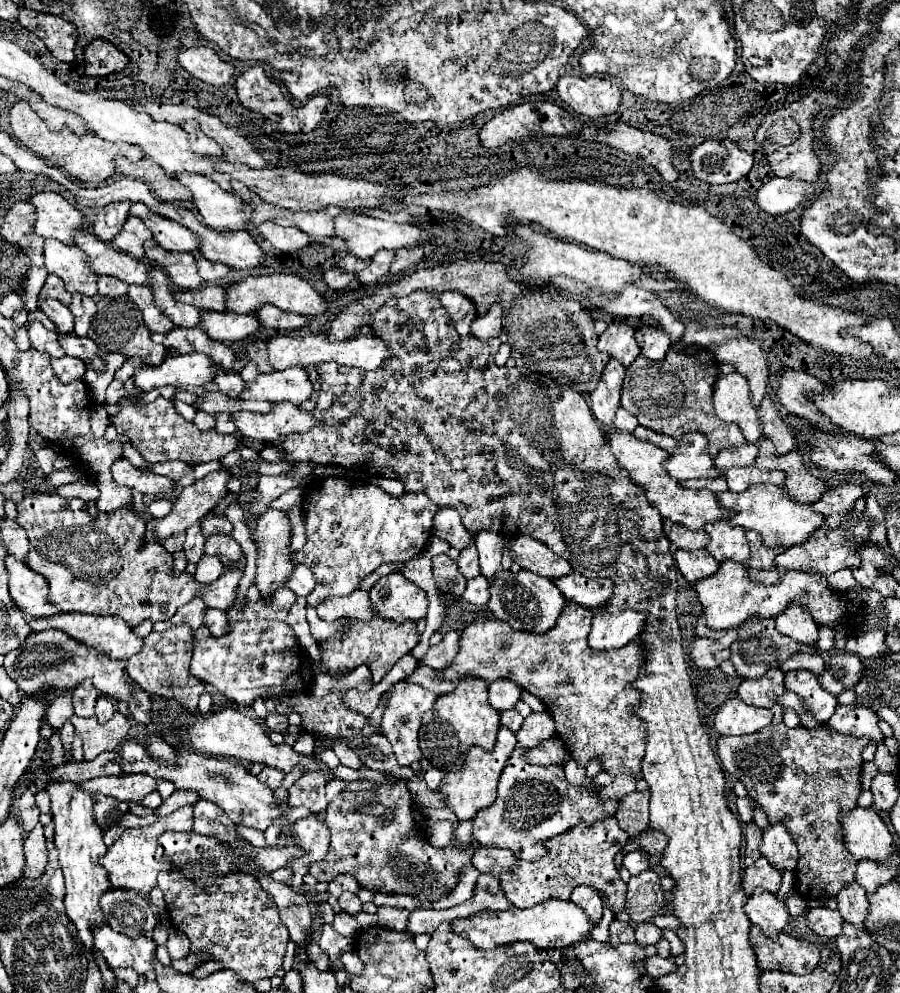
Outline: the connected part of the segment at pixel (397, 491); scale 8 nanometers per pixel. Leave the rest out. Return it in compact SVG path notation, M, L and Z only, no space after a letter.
M379 478L379 480L377 480L377 486L381 486L385 492L389 492L389 494L391 494L391 496L395 496L395 498L399 498L399 496L407 494L407 492L403 490L403 484L397 484L395 480L385 480L385 478Z

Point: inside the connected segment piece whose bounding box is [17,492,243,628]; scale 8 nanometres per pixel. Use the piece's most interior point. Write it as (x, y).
(96, 563)

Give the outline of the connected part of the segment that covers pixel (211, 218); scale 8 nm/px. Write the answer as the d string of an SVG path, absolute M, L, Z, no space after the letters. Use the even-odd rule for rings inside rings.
M179 174L175 178L193 192L195 208L205 226L217 232L247 230L247 214L251 214L251 206L247 206L235 194L221 190L217 182L201 174Z

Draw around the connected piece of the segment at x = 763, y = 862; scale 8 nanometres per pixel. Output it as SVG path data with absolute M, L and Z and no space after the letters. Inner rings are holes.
M759 858L755 864L751 864L751 866L747 866L745 868L745 874L743 874L743 890L745 890L745 894L749 896L757 886L761 886L761 888L765 888L765 890L769 890L769 892L777 892L779 890L779 882L781 882L781 876L783 876L783 872L779 872L779 870L775 870L769 862L767 862L767 858Z

